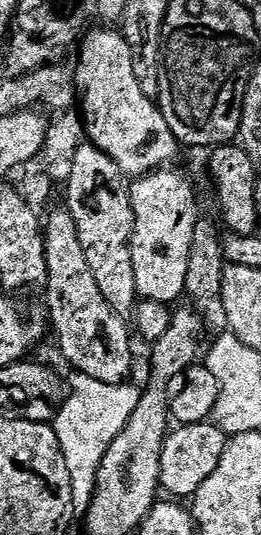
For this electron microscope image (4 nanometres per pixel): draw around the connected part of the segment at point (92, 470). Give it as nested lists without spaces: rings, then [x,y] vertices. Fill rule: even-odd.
[[[83,376],[75,380],[77,382],[73,386],[71,383],[70,386],[70,397],[54,419],[54,429],[58,436],[58,444],[66,456],[66,468],[70,468],[72,505],[77,511],[82,512],[92,501],[102,456],[106,456],[118,432],[122,432],[122,428],[138,408],[141,391],[119,382],[99,382]]]

